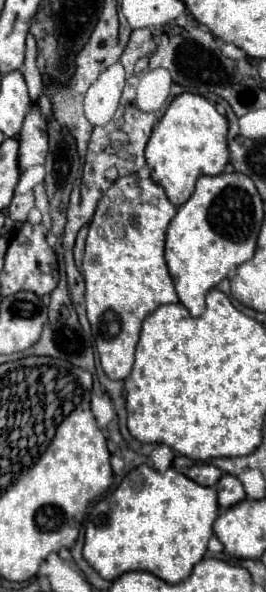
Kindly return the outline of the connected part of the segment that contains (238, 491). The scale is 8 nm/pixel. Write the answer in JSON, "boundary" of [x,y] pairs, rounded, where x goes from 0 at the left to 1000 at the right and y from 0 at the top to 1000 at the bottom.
{"boundary":[[[838,801],[838,807],[808,818],[808,828],[823,838],[823,855],[838,855],[838,858],[861,858],[861,855],[876,855],[921,841],[914,818],[876,801]]]}

